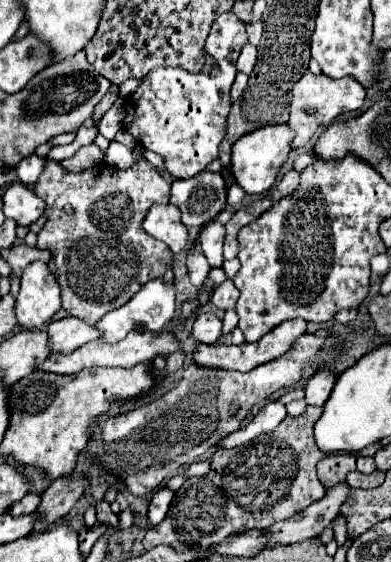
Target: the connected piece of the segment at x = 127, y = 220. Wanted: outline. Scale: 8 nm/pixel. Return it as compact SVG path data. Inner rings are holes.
M49 160L33 192L47 204L49 216L45 228L39 232L37 246L43 250L51 250L51 266L55 266L53 272L61 284L63 308L71 316L81 318L89 324L101 320L107 312L127 304L141 290L143 284L157 276L163 276L167 266L171 264L173 254L169 252L169 248L149 236L141 226L149 206L153 206L155 202L169 202L169 182L159 176L147 160L135 162L129 170L115 170L107 164L101 164L79 174L69 174L57 162ZM65 206L71 206L71 212L65 212Z

